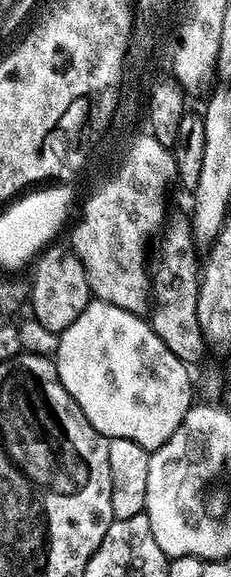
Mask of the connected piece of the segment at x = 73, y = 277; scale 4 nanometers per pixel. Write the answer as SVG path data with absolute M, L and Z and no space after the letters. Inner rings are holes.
M52 244L35 259L36 271L30 274L30 314L50 328L50 332L60 335L86 308L88 302L93 301L92 289L86 280L86 268L82 268L82 260L72 251L71 245Z

